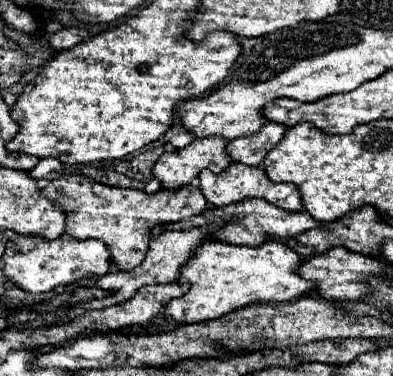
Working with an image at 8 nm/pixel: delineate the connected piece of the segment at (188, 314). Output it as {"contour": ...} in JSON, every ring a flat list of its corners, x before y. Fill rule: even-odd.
{"contour":[[203,241,195,249,193,257,181,267,181,275,177,279,181,285,187,283,189,291,179,299,171,299,163,313,171,323,201,323,227,315,229,311,253,301,293,301,315,287,315,283,305,281,295,273,301,261,303,259,293,249,277,241,265,241,265,245,259,247]]}

